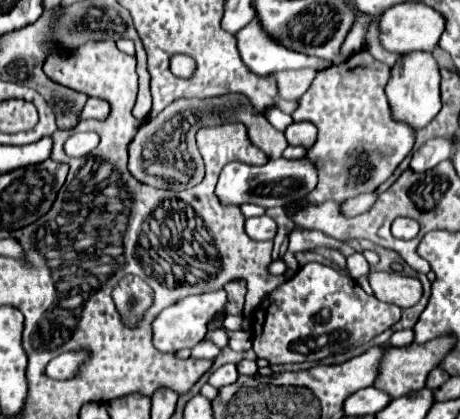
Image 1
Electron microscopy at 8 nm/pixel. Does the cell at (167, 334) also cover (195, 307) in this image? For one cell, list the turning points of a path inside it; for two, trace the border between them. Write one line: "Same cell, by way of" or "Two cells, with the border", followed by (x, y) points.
Same cell, by way of (185, 320)

